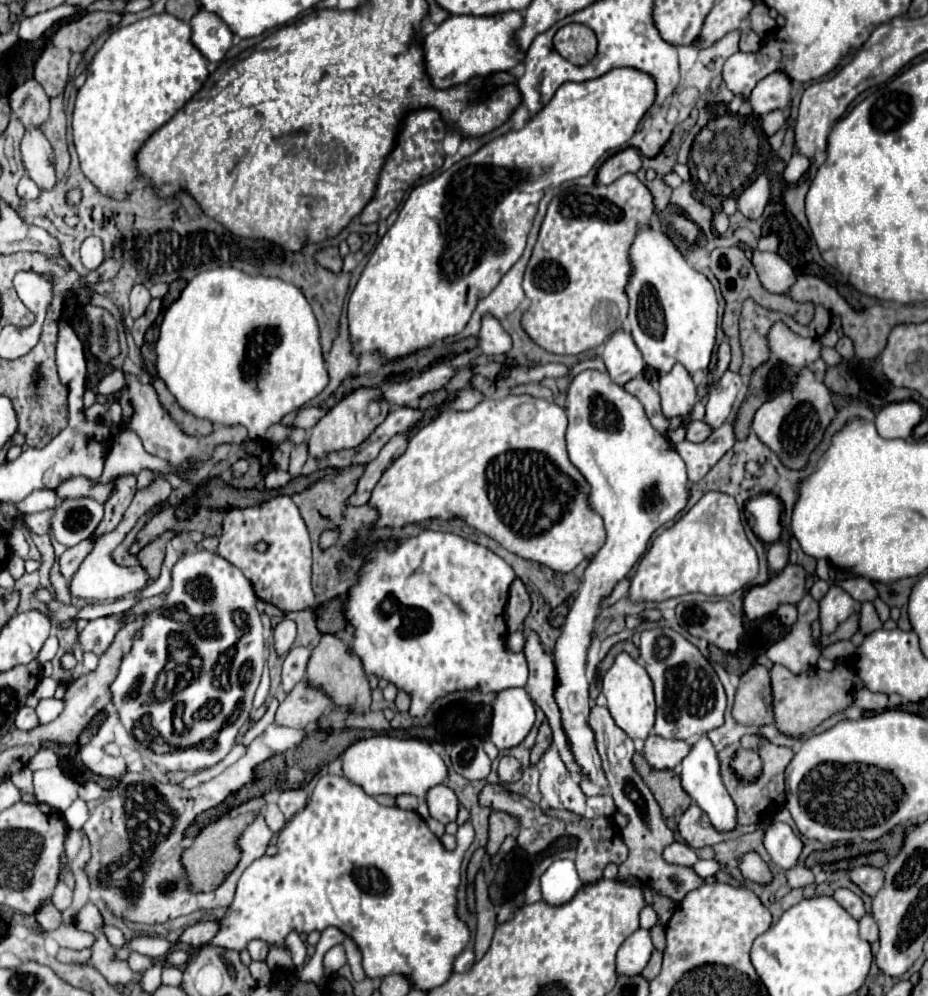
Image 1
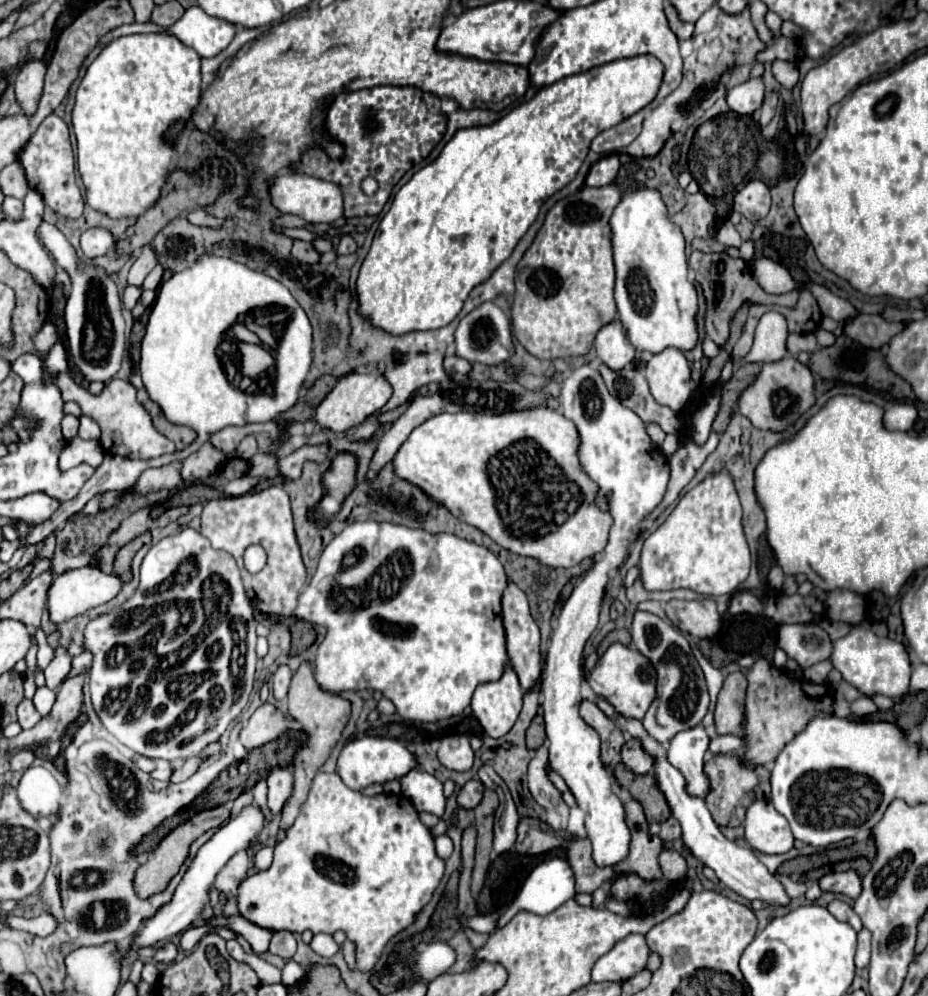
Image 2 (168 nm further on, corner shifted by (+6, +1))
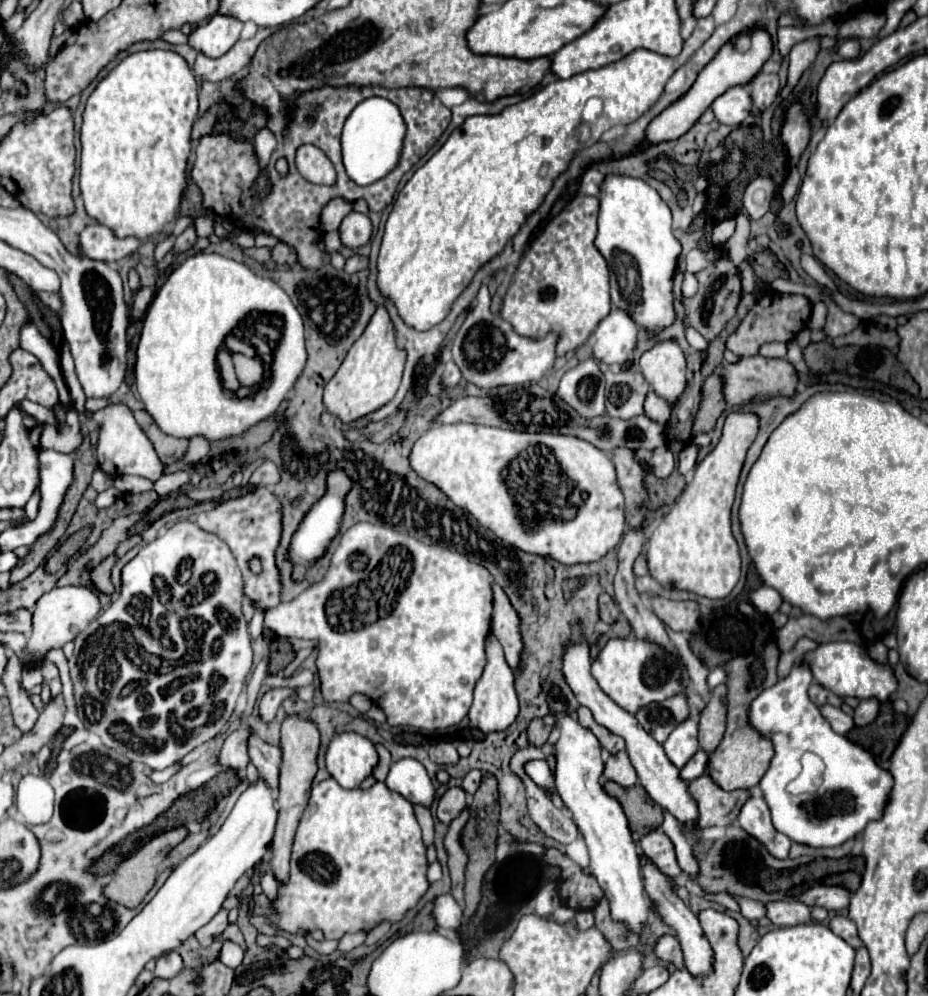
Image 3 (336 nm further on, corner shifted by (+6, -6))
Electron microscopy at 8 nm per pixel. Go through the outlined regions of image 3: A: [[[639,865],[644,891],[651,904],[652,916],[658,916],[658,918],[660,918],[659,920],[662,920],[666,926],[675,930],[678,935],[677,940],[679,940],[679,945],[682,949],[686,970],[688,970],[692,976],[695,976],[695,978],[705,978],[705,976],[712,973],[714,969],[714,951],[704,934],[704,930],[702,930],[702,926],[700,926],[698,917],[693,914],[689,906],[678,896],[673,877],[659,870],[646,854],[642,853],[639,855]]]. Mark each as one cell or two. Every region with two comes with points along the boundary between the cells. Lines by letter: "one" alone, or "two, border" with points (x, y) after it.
A: one

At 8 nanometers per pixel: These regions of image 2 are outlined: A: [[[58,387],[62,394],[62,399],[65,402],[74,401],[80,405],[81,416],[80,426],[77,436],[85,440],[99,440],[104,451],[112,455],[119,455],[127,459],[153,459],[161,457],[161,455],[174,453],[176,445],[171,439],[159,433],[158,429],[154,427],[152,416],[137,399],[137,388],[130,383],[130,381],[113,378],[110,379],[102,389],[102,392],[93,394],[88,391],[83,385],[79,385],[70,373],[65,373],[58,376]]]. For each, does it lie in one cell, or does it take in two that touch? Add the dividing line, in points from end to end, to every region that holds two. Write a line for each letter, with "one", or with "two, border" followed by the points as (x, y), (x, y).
A: two, border (81, 416), (89, 416), (97, 424), (101, 430), (99, 440)

